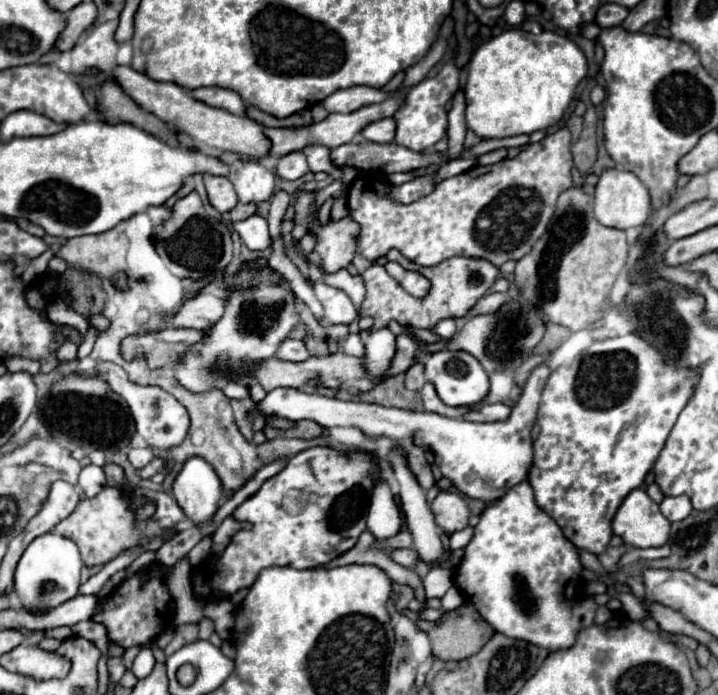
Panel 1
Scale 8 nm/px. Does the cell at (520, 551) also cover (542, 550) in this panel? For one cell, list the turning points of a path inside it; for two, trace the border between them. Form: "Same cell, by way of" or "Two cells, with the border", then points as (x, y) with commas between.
Same cell, by way of (521, 555)

